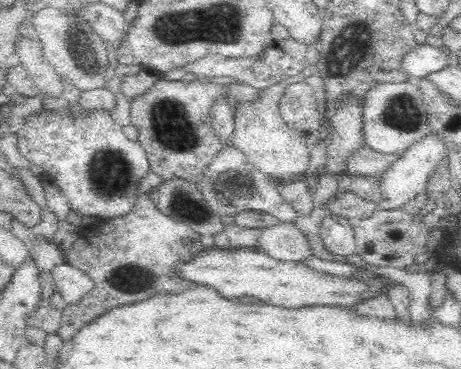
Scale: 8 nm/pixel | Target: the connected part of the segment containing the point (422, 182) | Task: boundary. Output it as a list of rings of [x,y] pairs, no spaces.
[[[434,135],[415,142],[402,156],[394,162],[378,179],[381,187],[381,200],[378,207],[386,210],[402,209],[408,202],[416,199],[428,186],[428,175],[436,162],[444,156],[444,144]]]

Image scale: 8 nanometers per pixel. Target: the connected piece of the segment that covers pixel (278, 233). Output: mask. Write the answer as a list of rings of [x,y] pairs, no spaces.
[[[280,222],[262,229],[257,249],[284,261],[304,261],[318,257],[310,239],[294,222]]]

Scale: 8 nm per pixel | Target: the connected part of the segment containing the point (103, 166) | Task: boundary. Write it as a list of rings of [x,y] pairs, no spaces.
[[[75,106],[60,110],[43,109],[32,113],[21,125],[24,128],[15,132],[20,154],[41,171],[41,178],[61,191],[72,217],[110,221],[134,210],[142,194],[142,179],[151,171],[151,162],[147,150],[138,141],[126,139],[123,128],[111,119],[110,114],[83,111]]]

